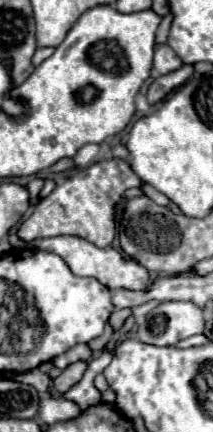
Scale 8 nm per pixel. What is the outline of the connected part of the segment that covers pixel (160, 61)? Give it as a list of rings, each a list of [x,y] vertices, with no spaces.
[[[161,44],[155,48],[155,58],[153,58],[153,68],[157,74],[169,74],[169,72],[175,72],[183,66],[181,58],[167,46],[167,44]]]

